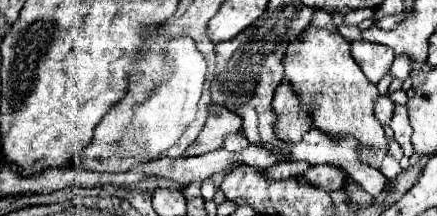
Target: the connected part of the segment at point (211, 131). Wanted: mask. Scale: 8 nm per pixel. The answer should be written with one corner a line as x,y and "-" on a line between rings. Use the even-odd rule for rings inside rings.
212,104
208,110
208,120
204,124
204,130
200,132
198,140
184,152
184,156
198,156
198,154
218,150
218,148
222,148
226,134
240,132
240,130
242,130
240,116
236,116
228,108

